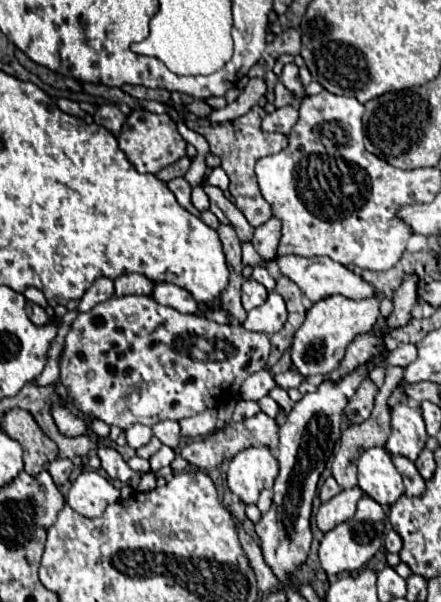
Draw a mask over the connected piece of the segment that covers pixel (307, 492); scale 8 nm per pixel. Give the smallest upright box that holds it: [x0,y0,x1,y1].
[255,378,347,584]

